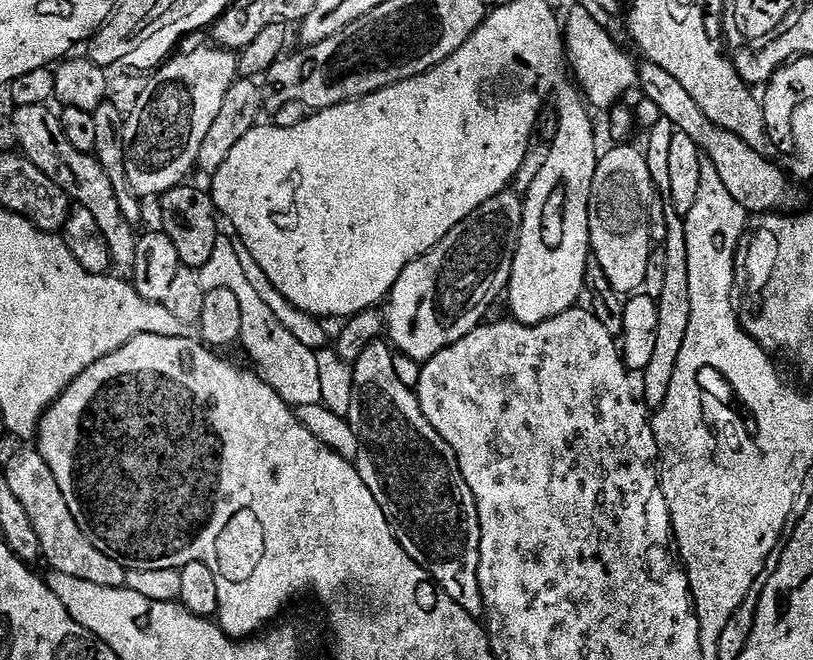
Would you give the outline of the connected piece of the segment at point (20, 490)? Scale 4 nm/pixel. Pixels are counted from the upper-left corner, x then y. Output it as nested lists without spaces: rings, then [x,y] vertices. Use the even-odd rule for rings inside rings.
[[[35,447],[28,448],[25,452],[16,452],[8,460],[8,465],[3,465],[2,471],[6,474],[6,482],[10,482],[10,491],[14,498],[22,504],[22,510],[26,510],[30,518],[30,526],[34,526],[34,534],[38,536],[40,543],[40,555],[46,561],[48,568],[53,572],[70,574],[73,578],[83,578],[85,582],[94,582],[94,586],[110,586],[111,588],[123,588],[126,584],[126,569],[114,558],[102,554],[98,546],[86,534],[82,534],[82,526],[74,522],[74,514],[70,514],[70,506],[66,506],[66,498],[62,498],[62,489],[58,486],[58,478],[50,470],[50,466],[42,458],[42,454]]]

